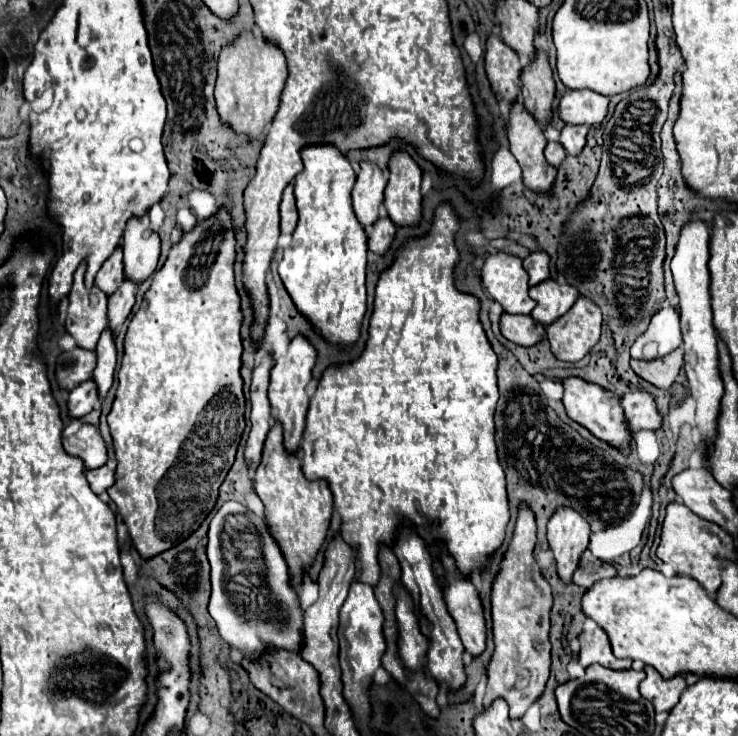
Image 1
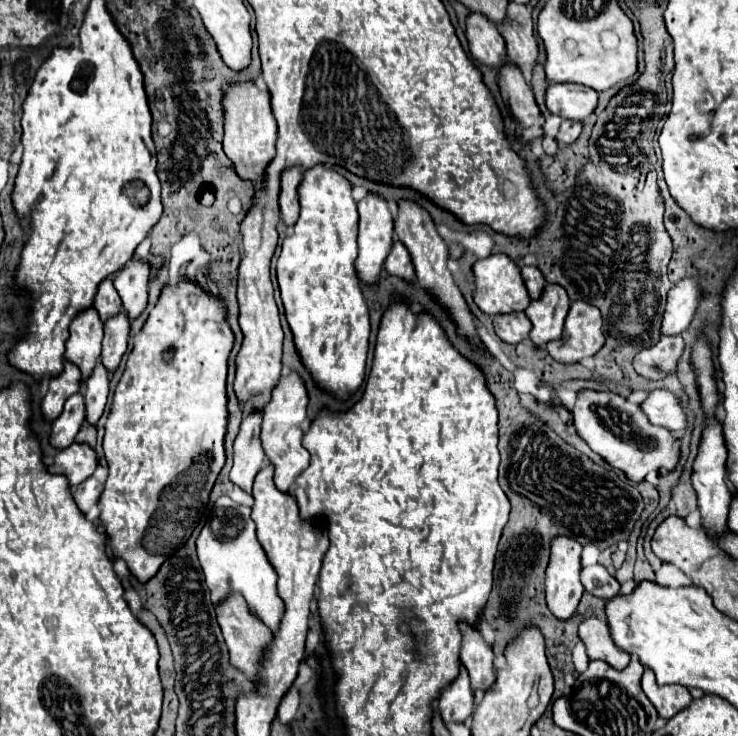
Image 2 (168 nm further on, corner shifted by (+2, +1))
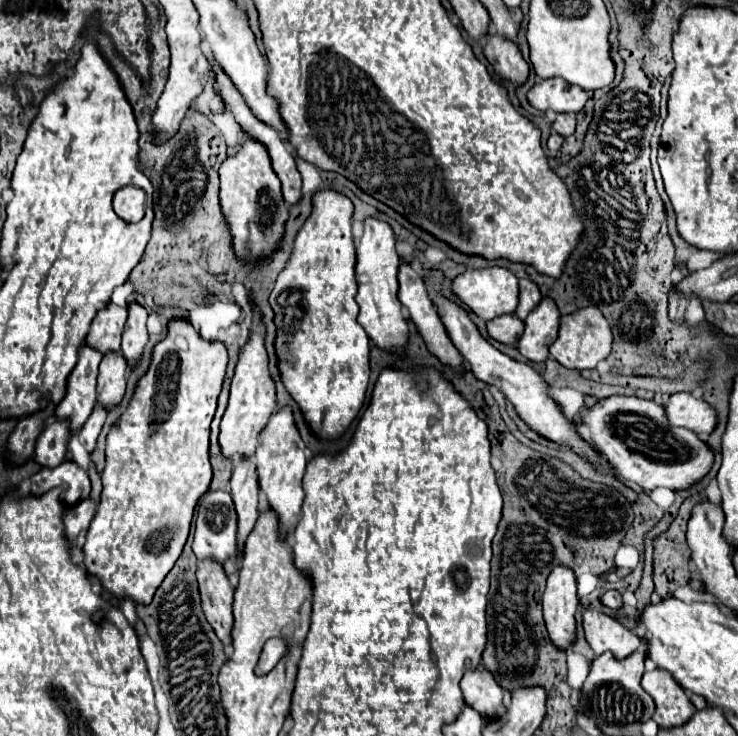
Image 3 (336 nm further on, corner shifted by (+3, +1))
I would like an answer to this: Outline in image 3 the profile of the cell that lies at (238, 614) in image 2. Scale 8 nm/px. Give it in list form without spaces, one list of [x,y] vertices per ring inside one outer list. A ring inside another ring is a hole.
[[[199,561],[197,563],[197,579],[199,579],[199,591],[201,591],[205,617],[211,623],[211,627],[215,629],[217,637],[223,641],[223,645],[227,649],[231,649],[235,587],[231,585],[223,567],[217,567],[215,563]]]

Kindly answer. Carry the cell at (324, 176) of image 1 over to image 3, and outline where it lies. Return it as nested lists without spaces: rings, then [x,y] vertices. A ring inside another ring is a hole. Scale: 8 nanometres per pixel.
[[[321,189],[313,193],[313,211],[301,229],[295,235],[293,251],[277,277],[277,285],[269,297],[269,303],[275,311],[275,325],[277,325],[277,357],[279,357],[279,371],[287,391],[299,403],[305,421],[311,429],[327,439],[339,437],[349,423],[357,417],[363,401],[365,391],[369,385],[369,335],[359,325],[357,315],[359,307],[355,301],[357,281],[355,281],[355,241],[351,233],[351,217],[353,217],[353,203],[349,197],[337,193],[335,189]],[[285,289],[301,289],[301,305],[305,307],[301,319],[293,319],[291,325],[285,325],[285,315],[279,305],[279,295]]]

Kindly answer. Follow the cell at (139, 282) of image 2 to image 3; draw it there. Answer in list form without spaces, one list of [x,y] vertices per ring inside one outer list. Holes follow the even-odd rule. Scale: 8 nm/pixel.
[[[137,301],[127,305],[129,309],[129,317],[125,323],[125,331],[123,331],[123,345],[121,351],[127,359],[127,363],[133,363],[141,357],[143,347],[147,343],[147,311],[143,305],[139,305]]]

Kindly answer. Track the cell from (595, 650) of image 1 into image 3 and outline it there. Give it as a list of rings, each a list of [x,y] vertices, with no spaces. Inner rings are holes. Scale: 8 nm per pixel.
[[[593,609],[585,611],[583,629],[585,629],[585,639],[595,651],[595,655],[611,651],[617,659],[625,659],[641,643],[641,639],[629,629],[625,629],[617,619]]]

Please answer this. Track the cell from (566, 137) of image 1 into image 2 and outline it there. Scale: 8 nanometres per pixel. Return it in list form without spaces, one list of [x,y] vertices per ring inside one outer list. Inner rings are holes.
[[[564,119],[562,125],[560,125],[560,131],[558,131],[558,135],[556,135],[556,141],[558,141],[560,145],[568,145],[568,143],[574,143],[580,133],[582,133],[582,123],[580,123],[580,121]]]

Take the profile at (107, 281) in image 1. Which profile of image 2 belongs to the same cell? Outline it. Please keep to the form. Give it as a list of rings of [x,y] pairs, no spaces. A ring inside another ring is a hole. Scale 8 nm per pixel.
[[[106,279],[104,283],[100,283],[96,299],[94,299],[94,309],[98,311],[98,317],[102,323],[106,323],[110,317],[120,313],[122,305],[118,299],[118,291],[112,285],[112,279]]]

